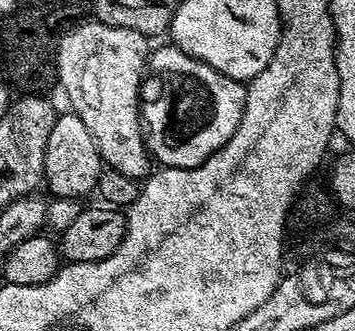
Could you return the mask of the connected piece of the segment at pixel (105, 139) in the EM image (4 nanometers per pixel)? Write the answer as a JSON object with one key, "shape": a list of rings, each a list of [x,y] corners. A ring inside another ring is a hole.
{"shape":[[[98,20],[90,21],[68,29],[59,39],[58,85],[63,85],[67,93],[67,102],[71,105],[68,107],[84,121],[85,128],[89,128],[104,163],[127,178],[146,179],[153,159],[143,136],[139,88],[147,68],[149,39],[129,28],[113,28]]]}

